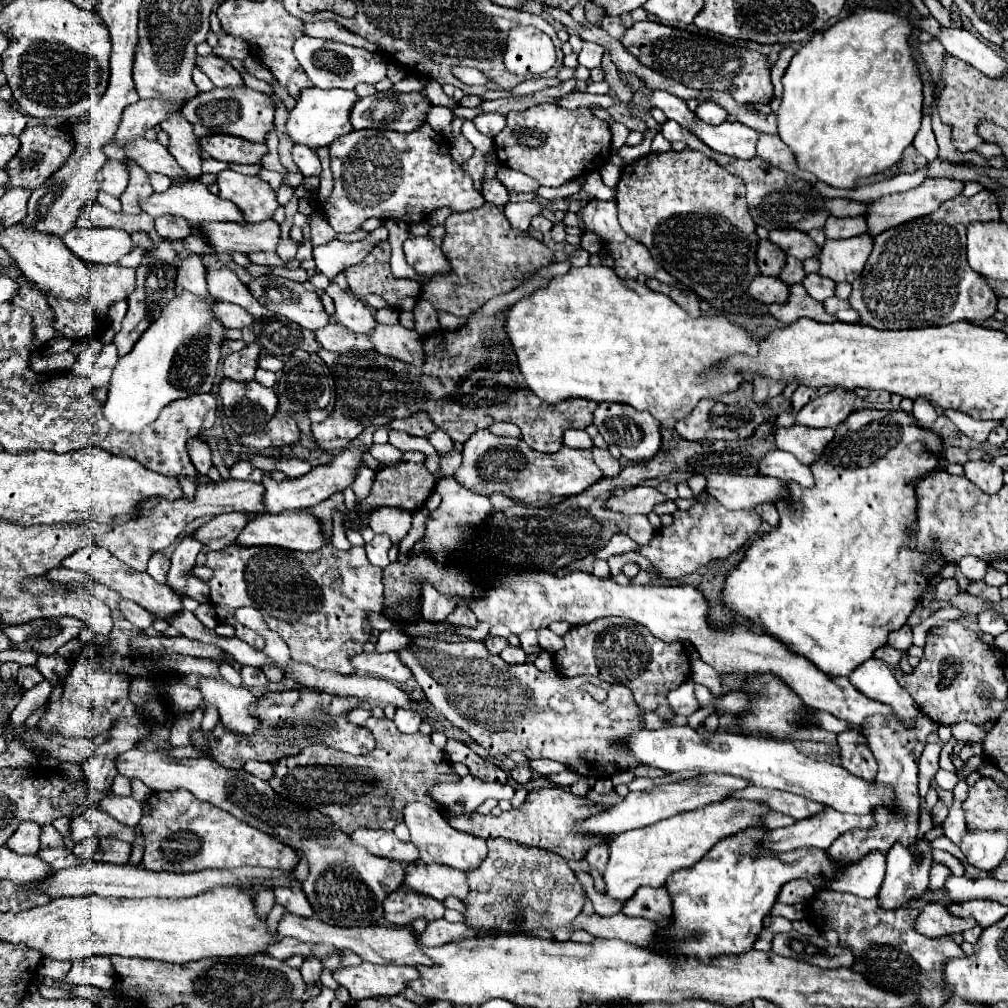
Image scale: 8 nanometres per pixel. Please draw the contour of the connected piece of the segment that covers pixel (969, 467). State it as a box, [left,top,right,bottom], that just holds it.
[965,462,1003,494]

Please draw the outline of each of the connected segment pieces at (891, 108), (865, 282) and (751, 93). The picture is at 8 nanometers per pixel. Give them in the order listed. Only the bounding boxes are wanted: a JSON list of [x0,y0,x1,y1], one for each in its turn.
[[775,10,923,188],[849,192,999,330],[621,22,773,104]]

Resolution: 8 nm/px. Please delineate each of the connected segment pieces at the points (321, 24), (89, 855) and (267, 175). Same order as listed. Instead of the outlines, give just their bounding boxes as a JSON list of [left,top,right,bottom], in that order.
[[303,20,379,52],[73,838,99,862],[258,168,283,191]]

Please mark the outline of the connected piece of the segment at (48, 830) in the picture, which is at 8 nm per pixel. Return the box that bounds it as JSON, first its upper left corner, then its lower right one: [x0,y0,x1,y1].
[41,826,63,848]

